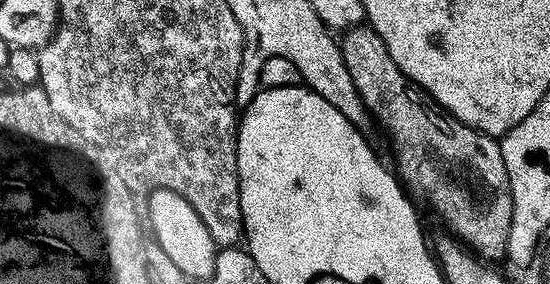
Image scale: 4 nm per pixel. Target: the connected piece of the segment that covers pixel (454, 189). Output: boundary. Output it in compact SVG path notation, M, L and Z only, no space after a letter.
M356 26L346 33L347 37L342 37L341 47L343 50L343 61L349 70L349 74L353 78L353 86L357 90L357 94L363 99L363 104L367 107L368 113L376 120L381 127L387 131L387 136L391 139L391 148L395 151L395 164L397 169L397 176L400 181L416 197L420 196L421 199L427 200L427 204L436 212L437 215L443 219L443 224L448 233L454 236L461 244L467 245L476 256L482 258L487 262L499 262L495 260L503 260L507 255L507 243L509 242L509 230L511 229L511 215L513 214L513 194L511 193L511 183L509 182L509 170L505 170L505 158L499 149L499 140L493 136L484 136L483 133L478 132L475 128L470 128L467 124L462 124L456 119L450 119L450 124L445 125L446 117L433 105L430 96L424 94L419 90L412 90L409 87L409 81L403 72L397 66L397 62L393 62L393 58L389 54L389 50L385 46L385 42L375 33L375 29L370 26Z

